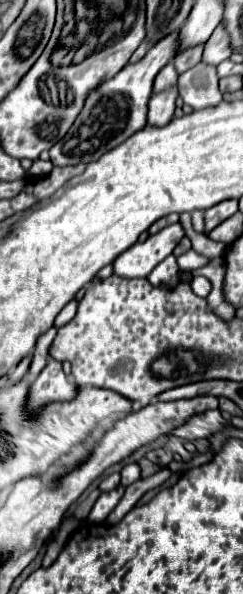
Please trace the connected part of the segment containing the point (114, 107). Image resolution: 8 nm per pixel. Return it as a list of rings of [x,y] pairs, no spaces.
[[[179,30],[171,36],[163,36],[159,44],[151,46],[149,52],[135,64],[127,64],[113,78],[99,84],[87,98],[85,108],[69,128],[69,132],[51,148],[53,166],[71,166],[71,164],[89,164],[103,156],[103,152],[125,142],[129,136],[139,132],[147,124],[147,102],[153,92],[153,80],[159,70],[175,58],[179,50]]]

